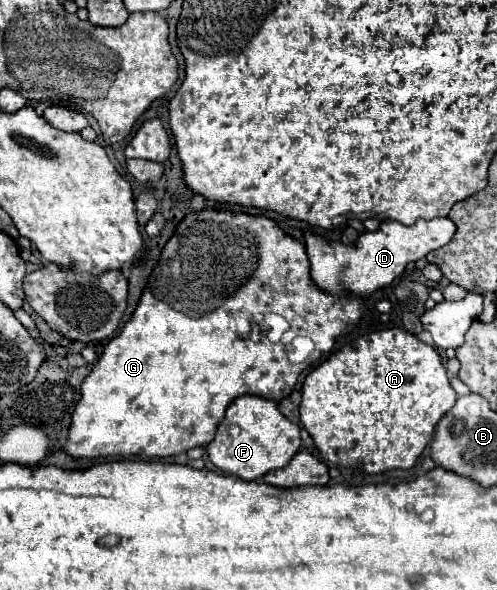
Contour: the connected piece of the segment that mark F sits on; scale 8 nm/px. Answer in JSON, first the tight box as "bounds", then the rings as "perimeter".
{"bounds":[207,396,301,480],"perimeter":[[[241,396],[227,408],[215,440],[207,444],[207,454],[221,472],[241,480],[257,480],[291,462],[301,448],[299,432],[301,428],[279,412],[277,402],[257,396]]]}

